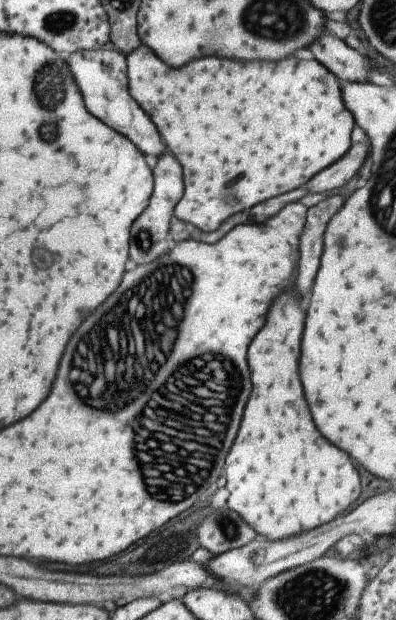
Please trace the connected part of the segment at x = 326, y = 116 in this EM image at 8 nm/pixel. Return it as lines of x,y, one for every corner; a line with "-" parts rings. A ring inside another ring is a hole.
139,46
137,50
133,50
131,54
125,56
127,62
127,80
129,80
129,96
145,110
145,114
151,118
151,122
155,124
159,136
163,138
165,146
171,150
171,154
177,158
177,162
183,168
183,190
181,199
175,204
172,215
180,222
187,224
191,228
197,228
205,233
215,231
218,226
233,215
233,210
245,210
255,206
257,202
266,201
269,198
285,194
292,190
305,185
315,174
323,171
327,166
337,162
343,157
350,148
351,132
355,126
353,116
347,112
340,96
341,82
326,70
319,62
315,60
297,60
297,58
281,58
279,62
259,62
259,60
225,60
225,58
215,58
215,56
207,56
207,58
199,58
193,60
185,66
181,66
179,70
171,70
167,68
149,48
-
215,74
217,82
221,82
221,88
215,88
213,80
209,80
-
227,194
235,194
237,196
237,204
229,206
221,200
221,196

